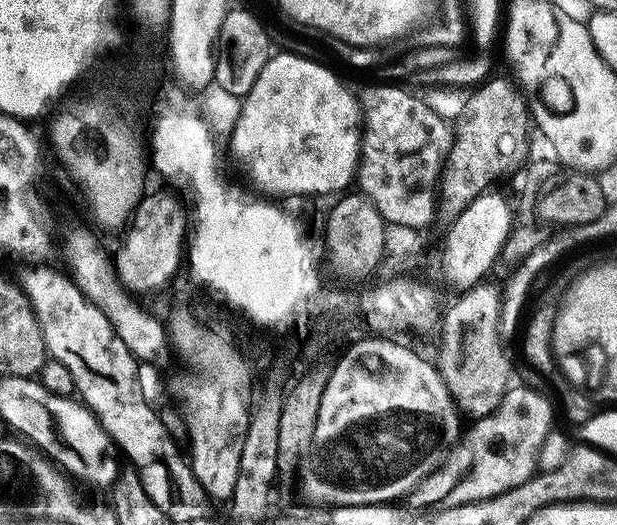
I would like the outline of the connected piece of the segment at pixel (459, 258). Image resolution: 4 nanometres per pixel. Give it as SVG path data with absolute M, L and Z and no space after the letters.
M471 200L451 221L444 240L444 276L459 290L477 287L480 280L501 259L501 252L511 233L514 212L507 200Z

